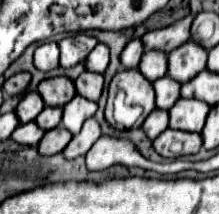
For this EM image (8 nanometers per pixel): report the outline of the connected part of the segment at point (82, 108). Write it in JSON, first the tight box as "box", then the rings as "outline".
{"box":[62,96,98,134],"outline":[[[74,96],[62,110],[62,126],[72,132],[72,134],[78,134],[80,128],[82,128],[82,122],[90,116],[94,116],[98,104],[92,102],[92,100],[86,100],[82,96]]]}

